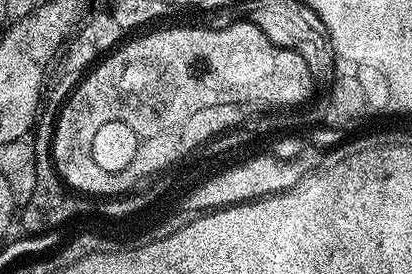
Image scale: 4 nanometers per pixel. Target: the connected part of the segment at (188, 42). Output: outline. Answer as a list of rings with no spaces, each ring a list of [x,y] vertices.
[[[246,21],[230,23],[225,29],[209,29],[202,25],[167,27],[164,31],[151,31],[148,35],[139,35],[125,42],[120,42],[114,50],[104,54],[86,72],[85,77],[80,78],[59,108],[58,143],[55,144],[56,154],[51,156],[51,160],[55,165],[61,165],[65,159],[69,159],[69,155],[79,155],[76,175],[68,182],[70,189],[83,187],[83,190],[97,191],[101,185],[105,185],[105,179],[99,179],[99,175],[105,175],[105,169],[100,169],[91,156],[93,136],[97,134],[97,129],[101,129],[101,125],[125,115],[127,109],[153,107],[153,111],[159,109],[161,115],[165,115],[169,107],[179,107],[179,115],[187,117],[197,113],[197,109],[207,109],[211,105],[226,104],[228,101],[239,101],[243,105],[250,100],[291,103],[303,99],[308,88],[317,87],[308,82],[309,65],[305,65],[297,53],[273,46],[261,33],[261,29]]]

